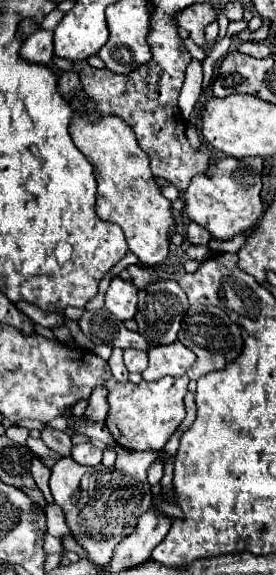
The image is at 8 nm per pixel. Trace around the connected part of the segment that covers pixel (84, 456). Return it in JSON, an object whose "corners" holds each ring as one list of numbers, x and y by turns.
{"corners":[[82,443,82,445,74,445,70,457,80,465,98,465,102,461,102,451,92,443]]}

